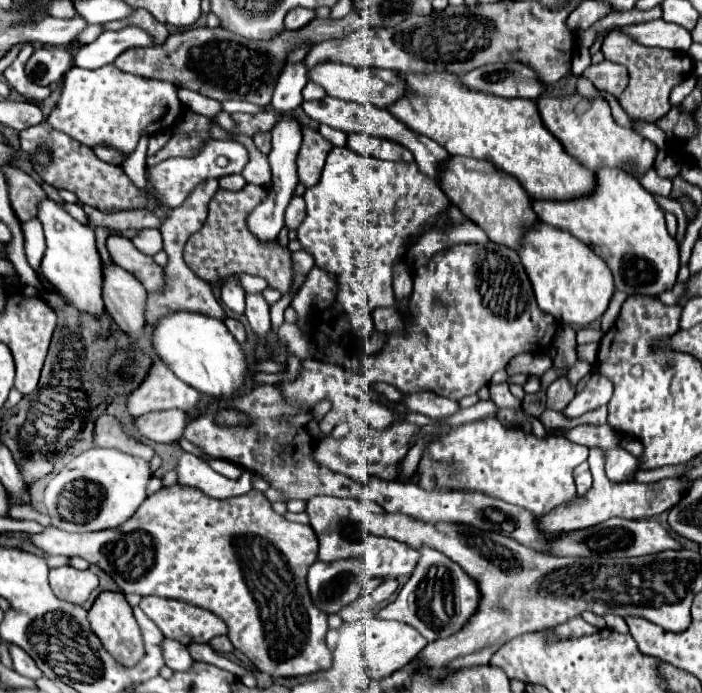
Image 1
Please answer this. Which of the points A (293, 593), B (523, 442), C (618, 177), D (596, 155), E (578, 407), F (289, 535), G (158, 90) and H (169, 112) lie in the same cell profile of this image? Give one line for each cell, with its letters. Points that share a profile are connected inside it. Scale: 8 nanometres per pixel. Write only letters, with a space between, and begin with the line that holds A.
A F
B
C
D
E
G H

